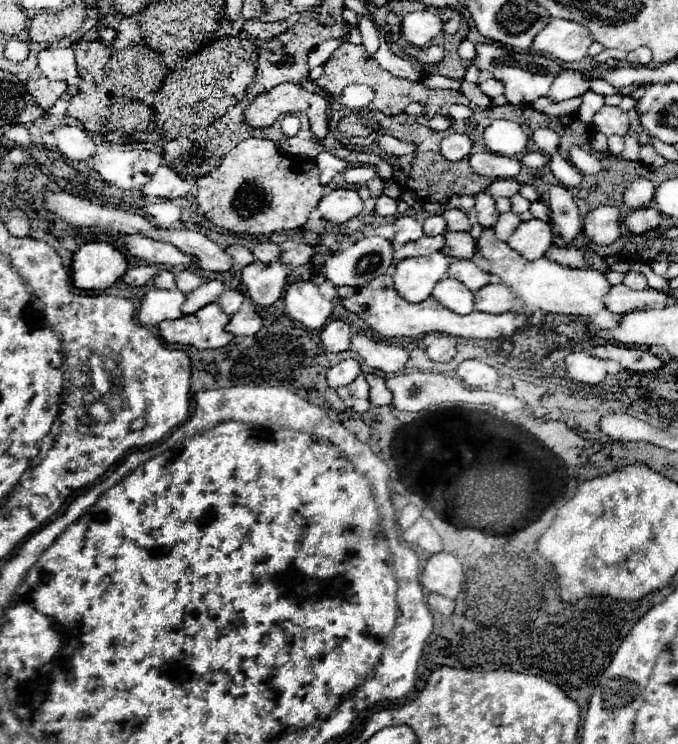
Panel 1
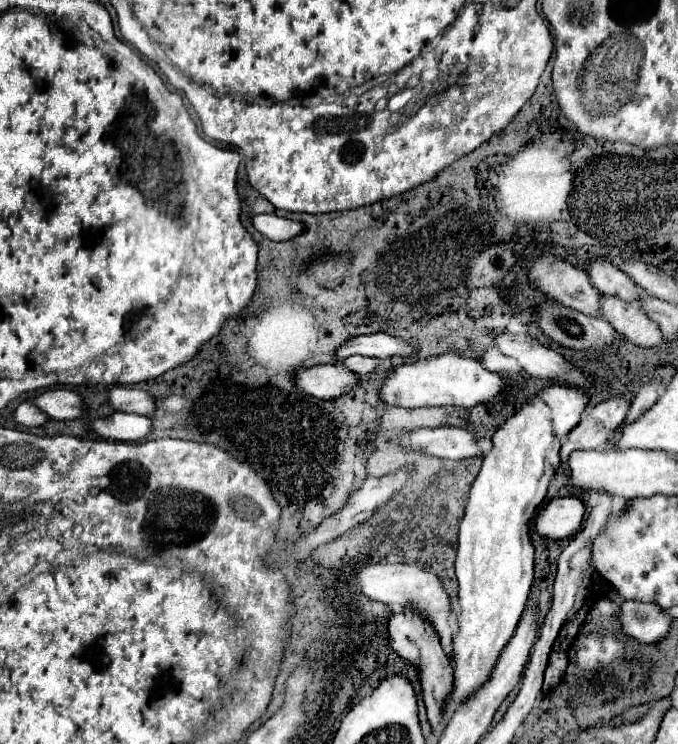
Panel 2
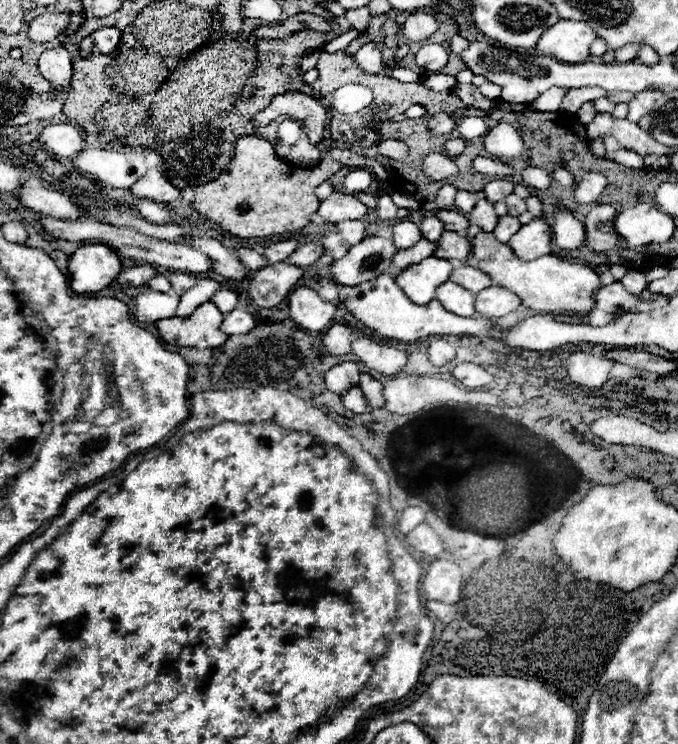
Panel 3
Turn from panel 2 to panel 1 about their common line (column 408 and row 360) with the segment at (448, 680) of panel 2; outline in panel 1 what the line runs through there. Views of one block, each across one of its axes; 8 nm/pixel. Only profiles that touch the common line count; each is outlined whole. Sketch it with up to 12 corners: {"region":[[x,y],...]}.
{"region":[[596,346],[592,354],[634,372],[654,372],[662,360],[644,350]]}

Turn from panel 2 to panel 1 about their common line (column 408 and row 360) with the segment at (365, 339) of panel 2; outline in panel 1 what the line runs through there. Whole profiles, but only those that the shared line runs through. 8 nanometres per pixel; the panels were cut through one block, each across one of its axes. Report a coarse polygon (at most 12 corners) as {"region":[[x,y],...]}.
{"region":[[348,358],[326,374],[330,388],[348,386],[360,374],[360,364]]}

